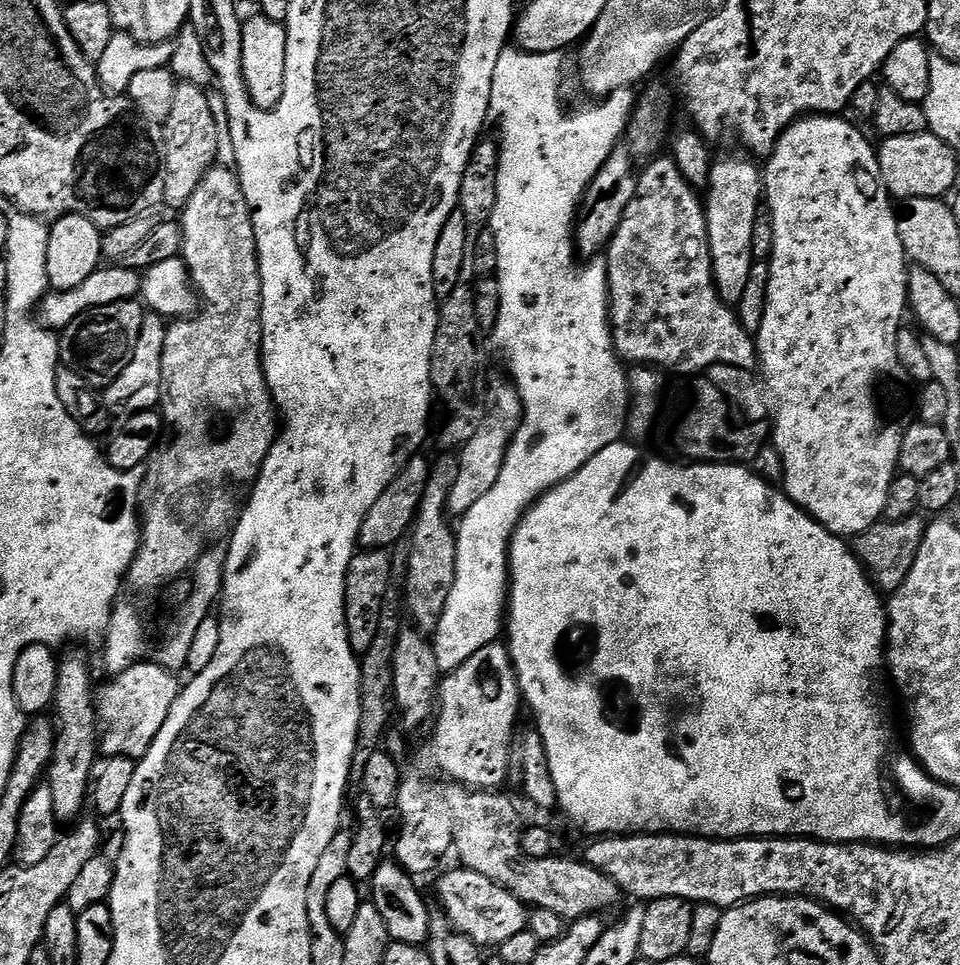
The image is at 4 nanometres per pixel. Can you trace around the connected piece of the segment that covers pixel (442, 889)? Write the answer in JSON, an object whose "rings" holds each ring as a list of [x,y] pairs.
{"rings":[[[456,866],[453,872],[446,873],[437,882],[436,890],[440,894],[439,907],[453,929],[468,935],[478,945],[499,946],[514,934],[520,934],[529,927],[529,909],[517,896],[469,868]]]}

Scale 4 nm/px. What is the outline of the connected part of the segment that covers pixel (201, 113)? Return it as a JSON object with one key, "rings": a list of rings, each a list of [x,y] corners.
{"rings":[[[177,83],[173,105],[169,116],[162,121],[162,128],[162,200],[180,210],[216,160],[218,124],[214,122],[214,114],[210,114],[208,92],[198,85]]]}

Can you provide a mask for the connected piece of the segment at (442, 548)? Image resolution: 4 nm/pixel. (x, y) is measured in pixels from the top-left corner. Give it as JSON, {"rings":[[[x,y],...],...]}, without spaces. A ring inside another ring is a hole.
{"rings":[[[433,475],[429,479],[424,496],[420,499],[420,509],[416,511],[416,519],[410,529],[412,548],[416,552],[408,556],[408,585],[404,592],[408,595],[408,610],[414,620],[412,622],[425,634],[435,633],[456,577],[456,532],[453,525],[452,528],[448,525],[449,487],[449,481],[440,476]]]}

